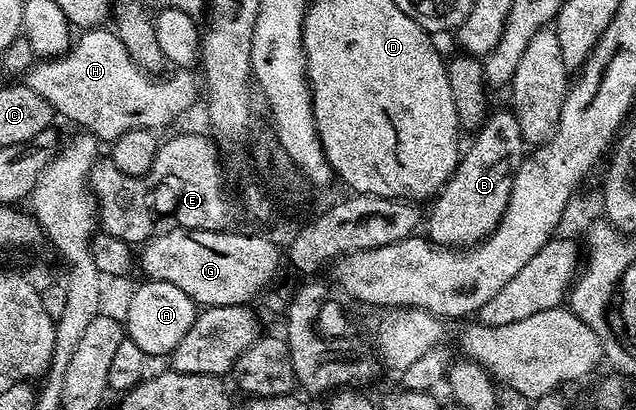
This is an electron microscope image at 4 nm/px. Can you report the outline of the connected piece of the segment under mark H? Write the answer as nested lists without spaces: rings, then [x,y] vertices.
[[[109,27],[87,29],[80,36],[61,56],[38,60],[23,77],[24,85],[31,87],[35,95],[43,95],[50,107],[60,116],[62,113],[67,120],[74,121],[78,130],[92,133],[102,142],[112,143],[132,129],[162,131],[161,129],[167,128],[176,117],[183,116],[196,103],[199,77],[193,71],[177,71],[174,72],[177,73],[174,77],[161,77],[165,75],[154,75],[141,69],[135,59],[131,59],[127,47],[116,32]]]

